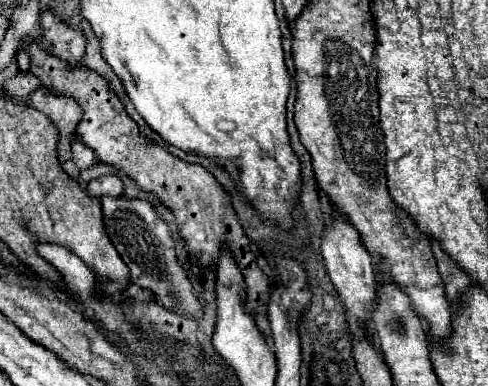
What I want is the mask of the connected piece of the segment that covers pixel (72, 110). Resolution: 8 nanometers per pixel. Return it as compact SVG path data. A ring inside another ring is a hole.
M42 86L36 88L30 94L28 102L36 110L44 112L46 116L50 116L54 126L60 130L58 160L60 160L62 168L66 170L66 174L76 180L80 176L80 170L74 164L70 144L72 144L72 138L74 138L74 130L76 130L78 122L82 120L82 108L78 106L78 102L72 96L56 96L56 94L46 92L46 88L42 88Z

